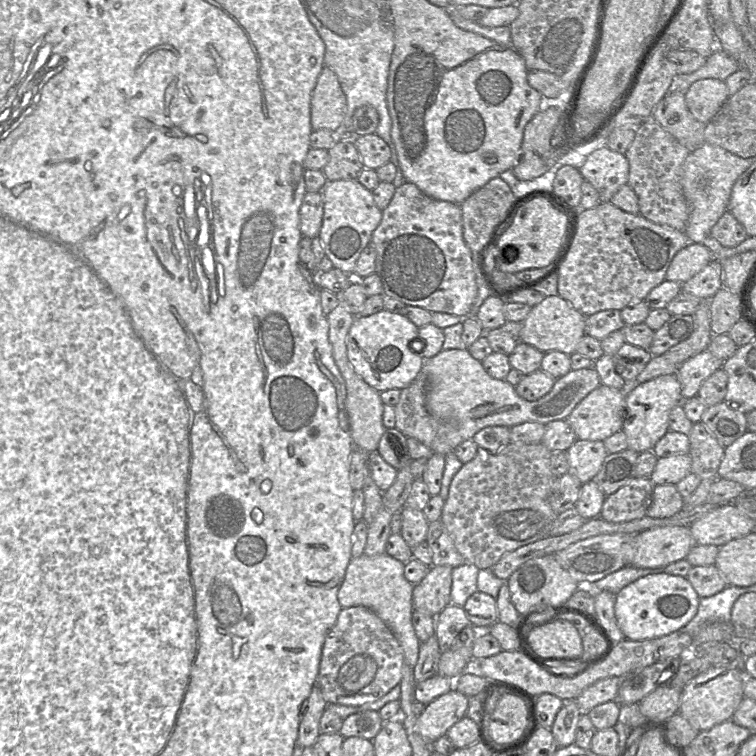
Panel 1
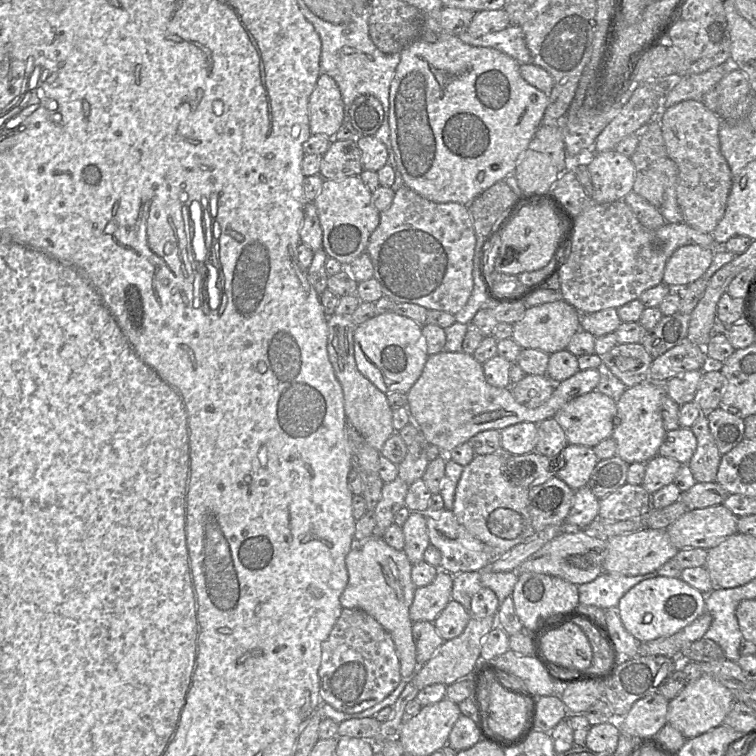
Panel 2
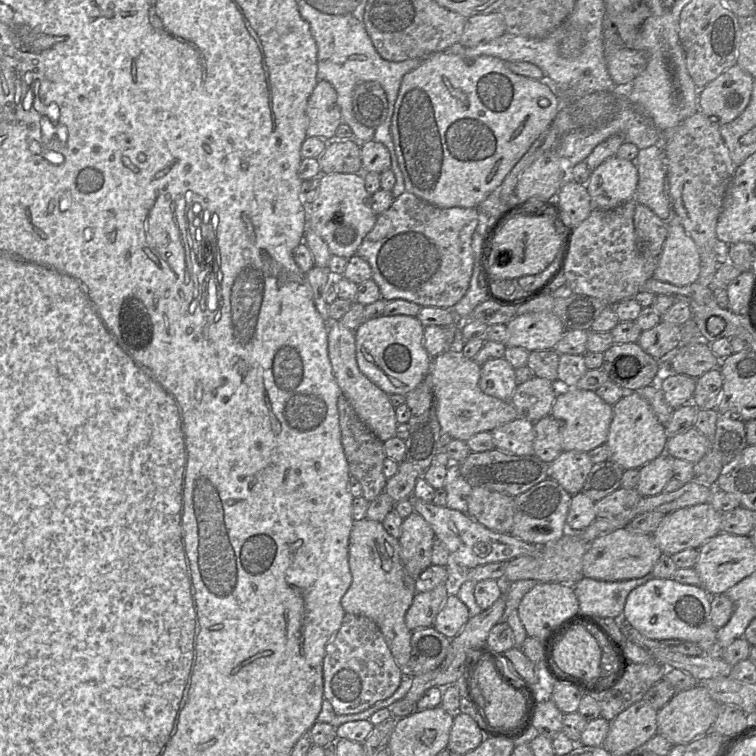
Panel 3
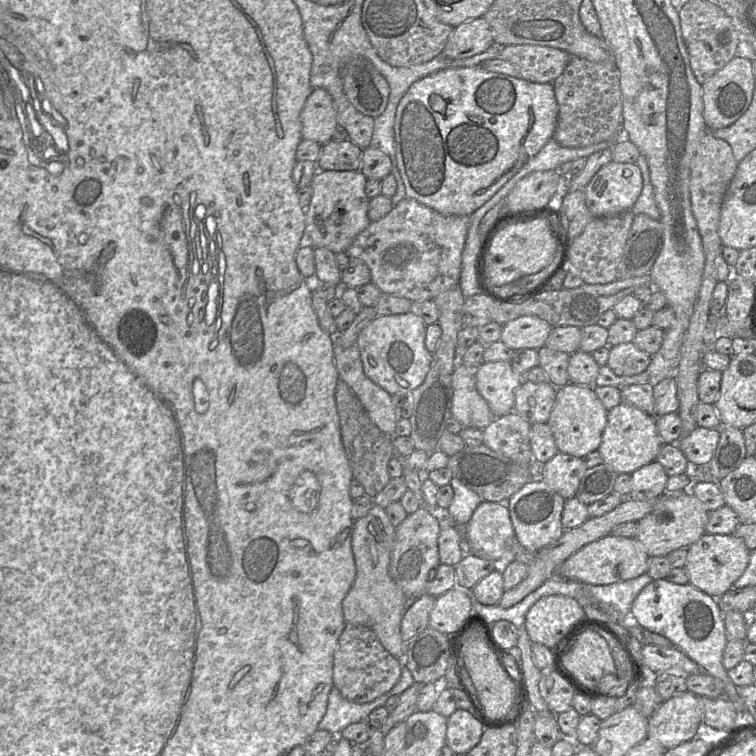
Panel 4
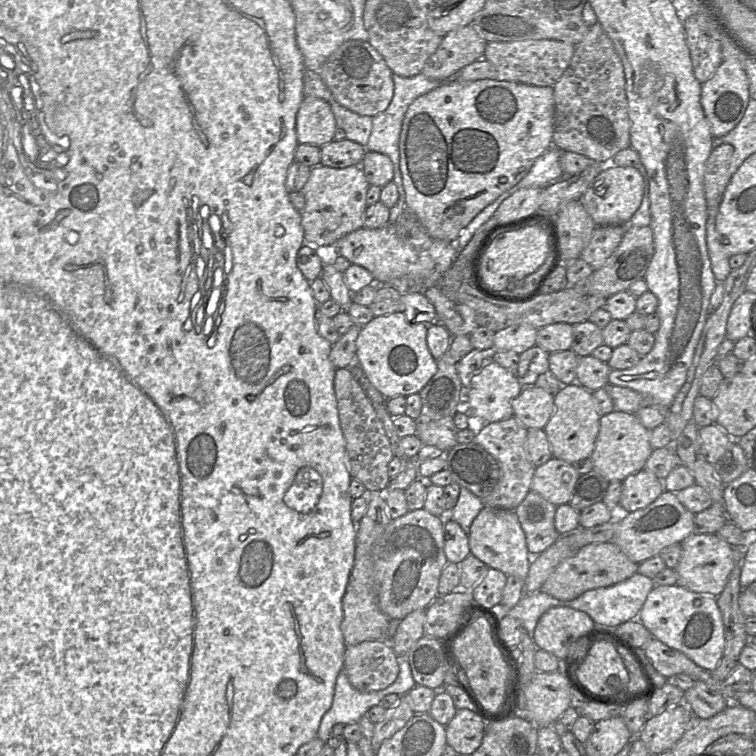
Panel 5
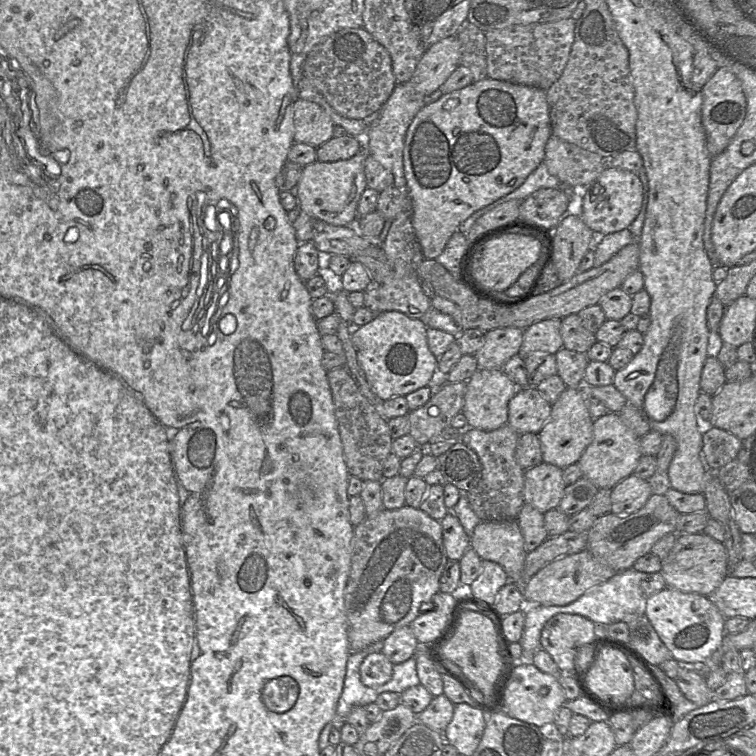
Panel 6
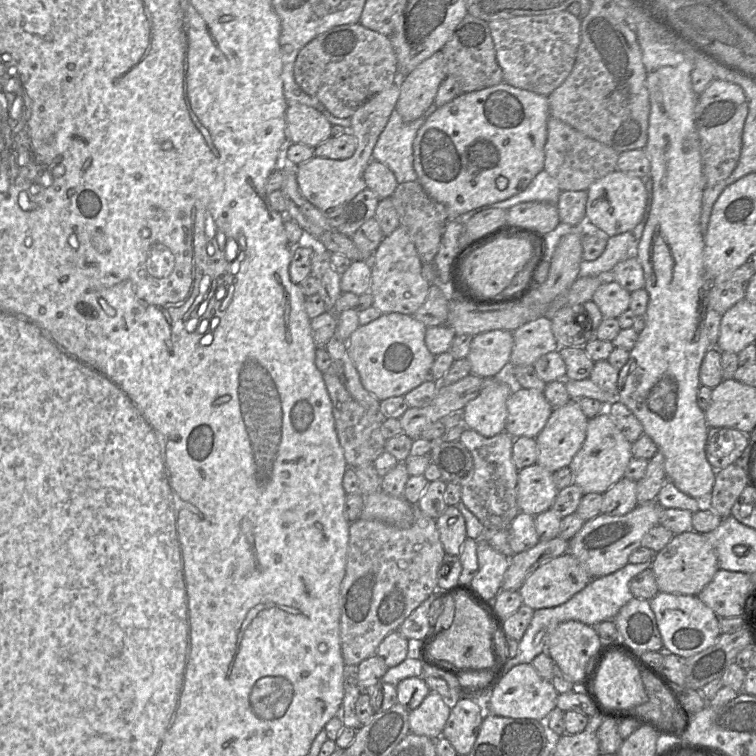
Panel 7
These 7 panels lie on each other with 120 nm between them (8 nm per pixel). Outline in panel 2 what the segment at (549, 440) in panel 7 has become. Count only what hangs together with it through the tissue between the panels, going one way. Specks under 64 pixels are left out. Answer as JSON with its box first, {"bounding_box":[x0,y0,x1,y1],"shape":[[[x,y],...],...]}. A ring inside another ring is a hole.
{"bounding_box":[553,390,617,447],"shape":[[[598,390],[577,396],[567,402],[553,416],[562,427],[569,444],[595,447],[602,440],[612,437],[617,401]]]}

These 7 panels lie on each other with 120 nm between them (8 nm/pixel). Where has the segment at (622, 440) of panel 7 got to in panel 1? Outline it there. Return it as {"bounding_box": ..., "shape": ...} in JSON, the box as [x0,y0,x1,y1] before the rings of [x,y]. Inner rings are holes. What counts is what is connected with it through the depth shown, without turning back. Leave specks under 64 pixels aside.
{"bounding_box":[622,374,683,453],"shape":[[[677,374],[660,375],[641,384],[629,385],[626,393],[625,419],[622,430],[626,434],[628,448],[641,453],[652,451],[656,443],[670,430],[670,413],[683,402]]]}

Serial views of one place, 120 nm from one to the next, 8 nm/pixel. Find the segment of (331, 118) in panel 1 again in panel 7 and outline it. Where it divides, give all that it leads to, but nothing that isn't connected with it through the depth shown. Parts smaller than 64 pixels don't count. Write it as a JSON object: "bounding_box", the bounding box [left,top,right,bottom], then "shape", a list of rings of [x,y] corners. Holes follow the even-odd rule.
{"bounding_box":[286,105,332,148],"shape":[[[289,105],[286,110],[288,143],[305,144],[316,148],[331,136],[332,125],[317,109],[304,105]]]}

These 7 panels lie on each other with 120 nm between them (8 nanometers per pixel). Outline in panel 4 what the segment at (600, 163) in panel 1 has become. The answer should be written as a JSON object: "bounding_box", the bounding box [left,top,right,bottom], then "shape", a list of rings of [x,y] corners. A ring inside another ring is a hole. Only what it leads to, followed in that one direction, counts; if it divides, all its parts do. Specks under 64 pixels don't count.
{"bounding_box":[585,161,642,217],"shape":[[[611,161],[585,187],[586,205],[593,217],[630,210],[642,191],[642,176],[635,163]]]}

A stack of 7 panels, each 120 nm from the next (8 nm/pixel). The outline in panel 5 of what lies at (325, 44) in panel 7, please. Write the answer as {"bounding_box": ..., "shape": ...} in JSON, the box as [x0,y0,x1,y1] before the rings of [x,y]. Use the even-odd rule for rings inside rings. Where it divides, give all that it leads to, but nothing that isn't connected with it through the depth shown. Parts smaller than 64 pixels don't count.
{"bounding_box":[321,40,394,117],"shape":[[[348,40],[341,44],[323,64],[321,77],[341,106],[363,116],[373,117],[386,110],[394,94],[393,72],[367,41]]]}

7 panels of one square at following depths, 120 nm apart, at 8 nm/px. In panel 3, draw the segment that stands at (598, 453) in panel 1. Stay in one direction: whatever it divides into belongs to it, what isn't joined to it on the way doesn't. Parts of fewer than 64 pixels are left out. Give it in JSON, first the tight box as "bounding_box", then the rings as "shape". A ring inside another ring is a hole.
{"bounding_box":[548,451,593,496],"shape":[[[562,451],[548,465],[548,478],[557,481],[571,496],[582,491],[586,478],[593,466],[588,453]]]}

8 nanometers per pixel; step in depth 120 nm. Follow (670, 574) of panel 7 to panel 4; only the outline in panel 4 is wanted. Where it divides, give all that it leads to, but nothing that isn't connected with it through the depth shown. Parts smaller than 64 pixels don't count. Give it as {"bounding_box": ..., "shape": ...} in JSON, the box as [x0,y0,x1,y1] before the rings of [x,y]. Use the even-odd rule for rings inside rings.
{"bounding_box":[684,533,750,599],"shape":[[[704,533],[687,549],[684,568],[689,583],[716,599],[733,588],[734,582],[744,573],[750,556],[750,550],[744,542],[733,534]]]}

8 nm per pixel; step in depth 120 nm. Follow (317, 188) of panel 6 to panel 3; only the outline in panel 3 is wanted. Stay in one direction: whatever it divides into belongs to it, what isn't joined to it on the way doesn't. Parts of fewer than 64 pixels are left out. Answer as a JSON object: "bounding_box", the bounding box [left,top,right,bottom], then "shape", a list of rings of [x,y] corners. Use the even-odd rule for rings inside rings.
{"bounding_box":[308,173,377,259],"shape":[[[362,173],[321,174],[318,194],[308,206],[308,226],[327,244],[332,255],[346,259],[356,254],[364,237],[374,227],[377,216],[371,208],[371,195],[366,191]]]}

